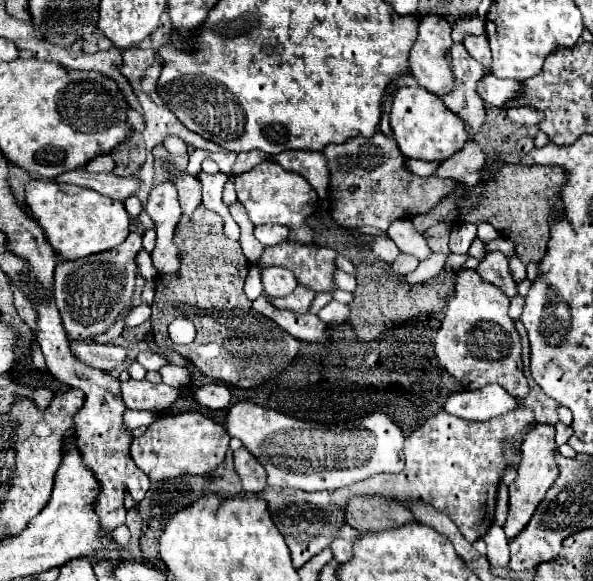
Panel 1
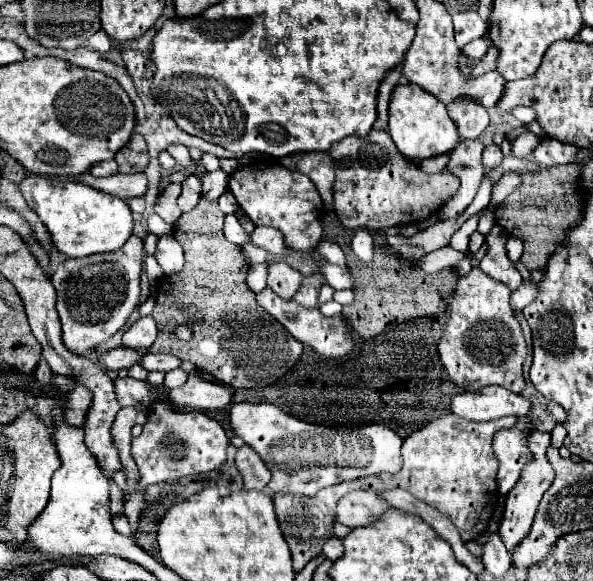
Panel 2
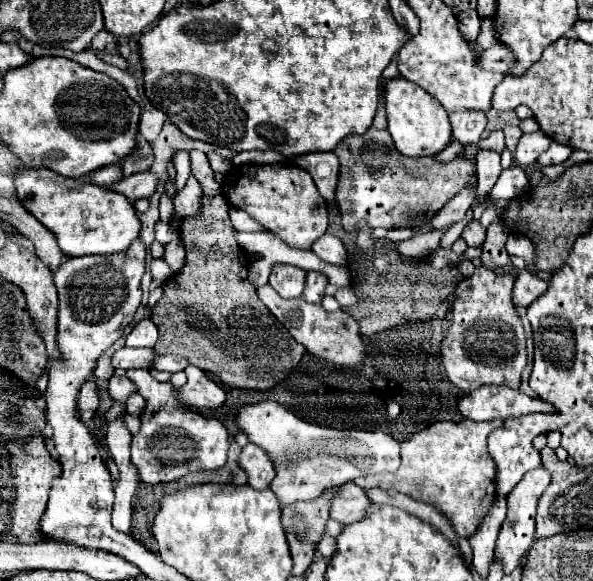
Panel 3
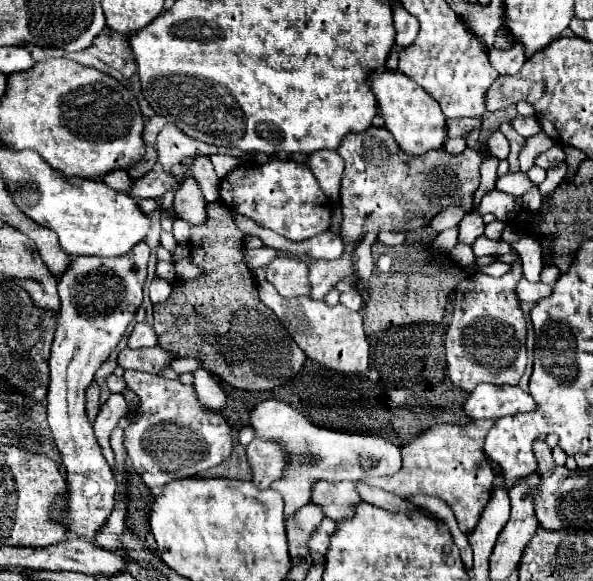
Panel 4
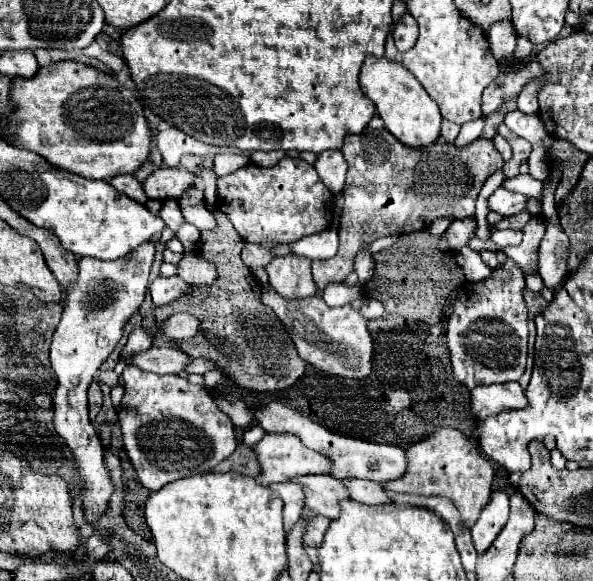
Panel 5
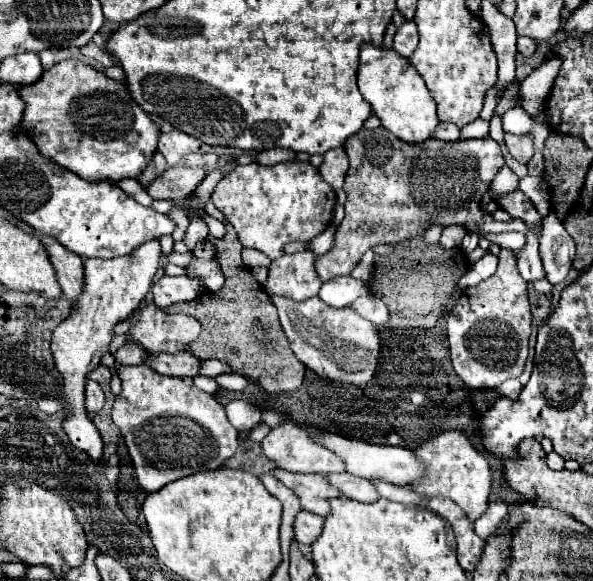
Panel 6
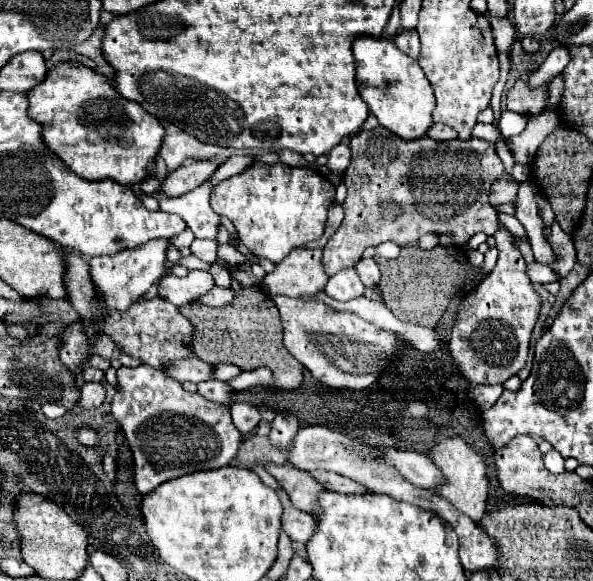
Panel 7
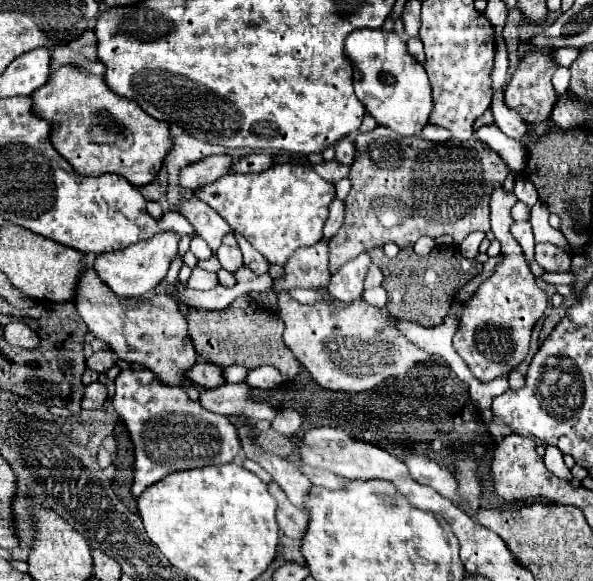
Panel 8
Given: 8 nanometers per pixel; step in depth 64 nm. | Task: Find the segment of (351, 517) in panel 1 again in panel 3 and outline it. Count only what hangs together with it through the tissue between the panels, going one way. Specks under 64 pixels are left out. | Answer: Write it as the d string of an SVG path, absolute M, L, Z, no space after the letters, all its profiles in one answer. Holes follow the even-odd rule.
M344 484L340 494L332 500L330 518L340 524L352 524L356 520L362 520L368 514L370 506L372 502L362 488L354 484Z

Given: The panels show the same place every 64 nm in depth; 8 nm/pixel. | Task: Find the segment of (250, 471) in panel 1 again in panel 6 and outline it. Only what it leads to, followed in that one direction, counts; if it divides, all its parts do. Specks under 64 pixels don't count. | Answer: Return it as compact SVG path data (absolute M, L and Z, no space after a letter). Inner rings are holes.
M282 424L280 428L270 430L270 434L262 440L262 454L274 462L274 466L278 470L286 470L286 472L296 472L296 474L334 474L334 472L344 472L344 464L342 460L326 450L322 444L316 444L308 438L308 434L300 428L296 428L294 424Z

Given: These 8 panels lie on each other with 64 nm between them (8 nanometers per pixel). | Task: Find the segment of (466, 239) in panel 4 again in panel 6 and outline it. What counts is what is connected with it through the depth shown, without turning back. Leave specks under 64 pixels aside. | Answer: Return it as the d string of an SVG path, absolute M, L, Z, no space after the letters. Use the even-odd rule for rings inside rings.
M460 224L456 226L448 226L448 228L444 228L444 232L442 232L442 238L440 238L440 244L444 246L444 248L458 248L460 244L462 244L462 238L466 236L468 232L464 232L464 228L460 228Z

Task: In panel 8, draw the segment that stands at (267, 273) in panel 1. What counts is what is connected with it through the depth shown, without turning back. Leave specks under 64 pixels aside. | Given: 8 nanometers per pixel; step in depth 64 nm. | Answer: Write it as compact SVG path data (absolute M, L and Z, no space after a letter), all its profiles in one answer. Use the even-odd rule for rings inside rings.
M318 242L316 246L298 248L288 258L288 264L284 264L284 276L272 280L272 290L276 294L290 292L294 288L318 290L326 288L328 282L328 242Z

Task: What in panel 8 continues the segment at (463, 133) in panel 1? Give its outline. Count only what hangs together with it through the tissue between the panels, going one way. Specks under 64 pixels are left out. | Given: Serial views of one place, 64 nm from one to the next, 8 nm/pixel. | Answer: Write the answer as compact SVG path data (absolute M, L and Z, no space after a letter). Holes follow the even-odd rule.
M356 30L346 38L346 56L354 64L354 90L380 126L400 136L416 136L432 112L432 88L424 68L408 54L406 40L386 30Z

